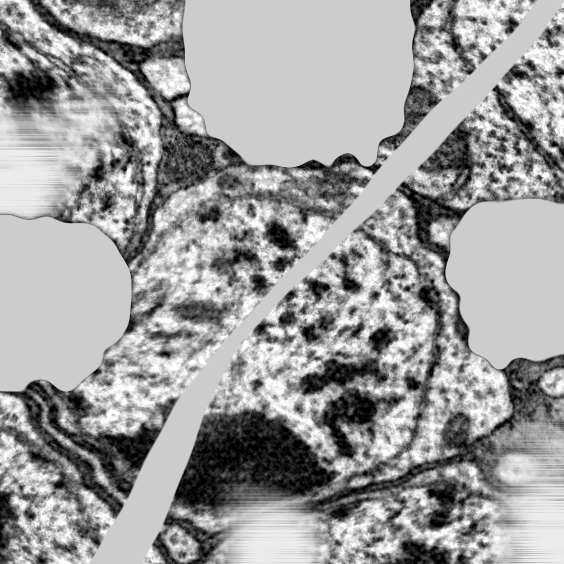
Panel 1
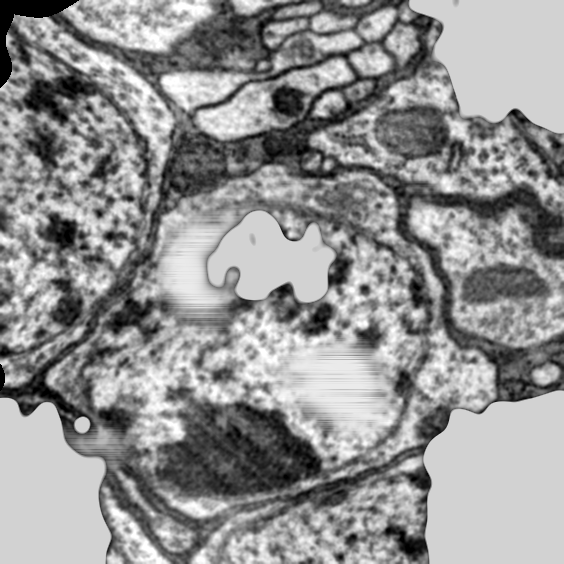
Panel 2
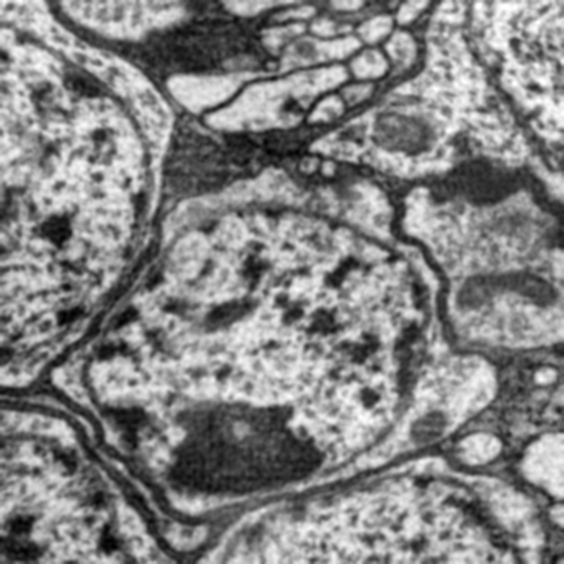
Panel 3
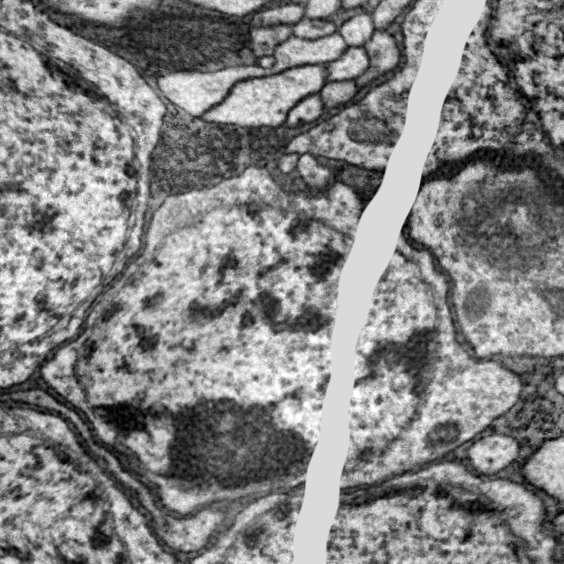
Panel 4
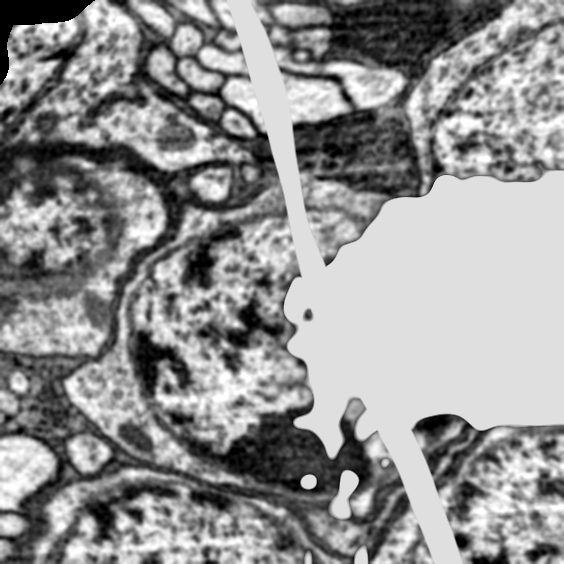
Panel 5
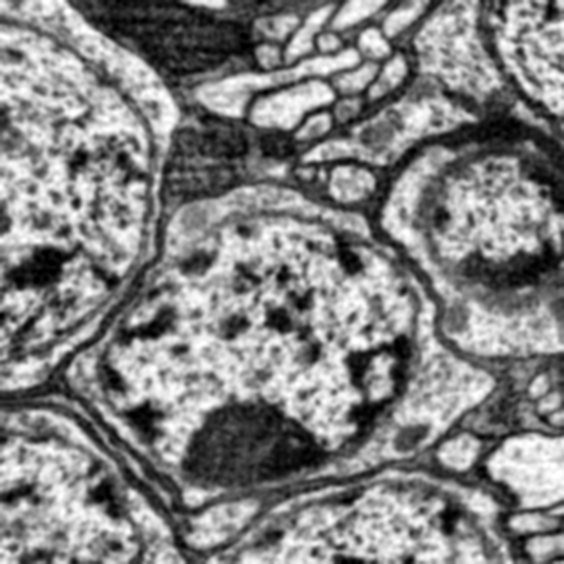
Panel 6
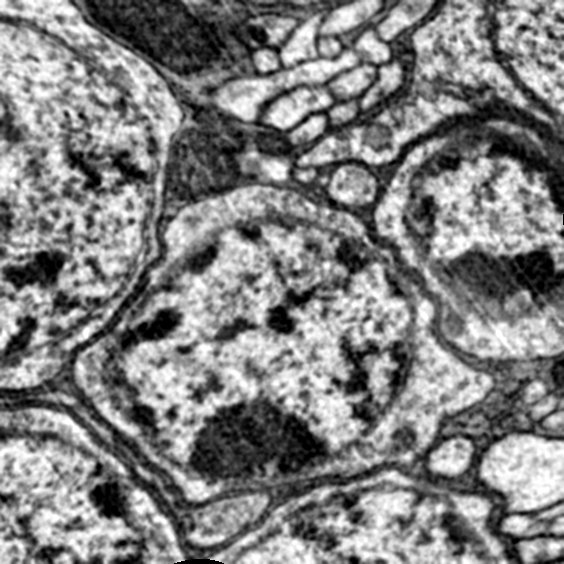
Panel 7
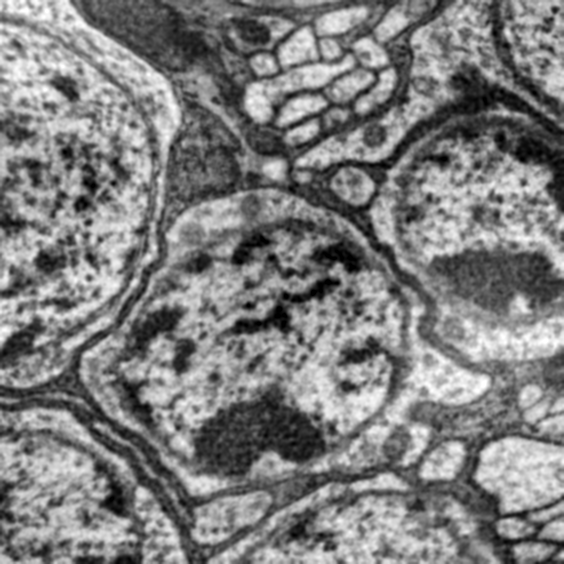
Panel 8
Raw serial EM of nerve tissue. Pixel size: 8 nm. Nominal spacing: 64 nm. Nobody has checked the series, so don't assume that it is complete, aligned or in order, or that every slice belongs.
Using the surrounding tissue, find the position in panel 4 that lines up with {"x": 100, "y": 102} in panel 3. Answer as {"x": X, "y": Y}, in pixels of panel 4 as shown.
{"x": 81, "y": 98}

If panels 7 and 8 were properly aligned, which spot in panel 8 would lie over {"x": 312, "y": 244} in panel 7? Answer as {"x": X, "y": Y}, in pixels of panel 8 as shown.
{"x": 312, "y": 244}

